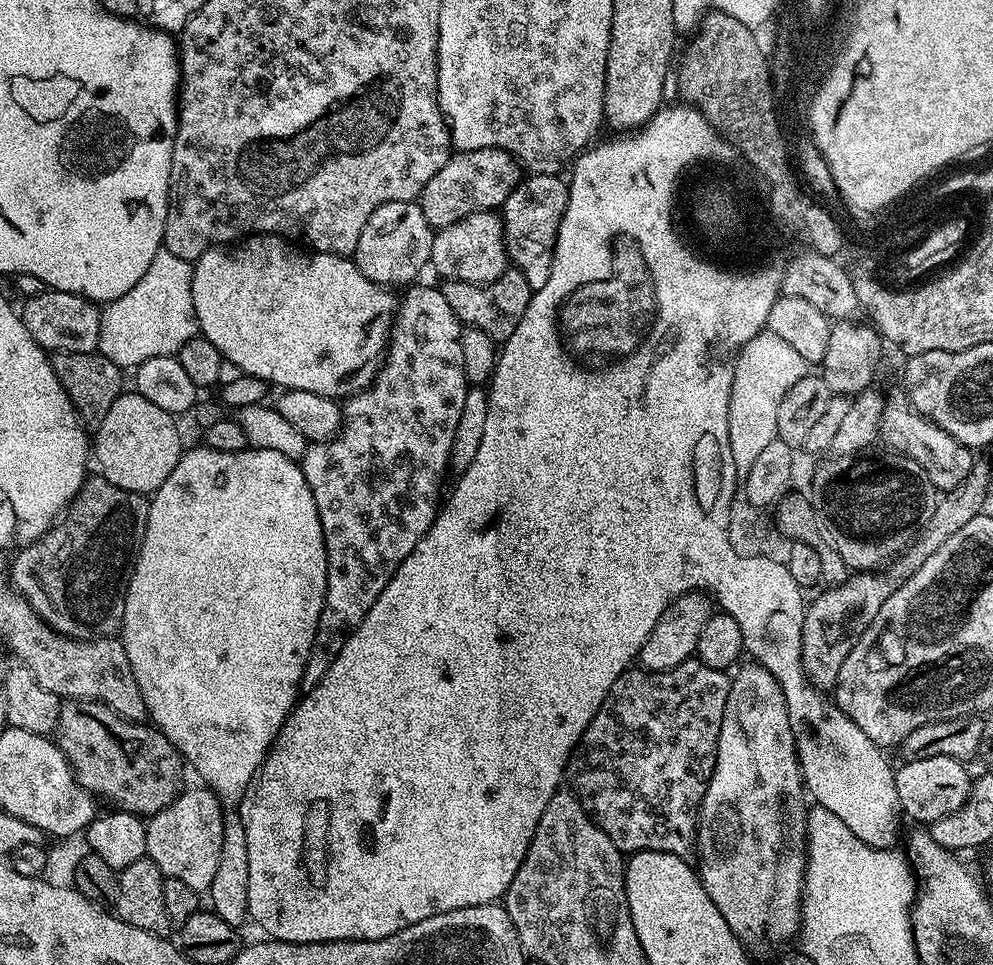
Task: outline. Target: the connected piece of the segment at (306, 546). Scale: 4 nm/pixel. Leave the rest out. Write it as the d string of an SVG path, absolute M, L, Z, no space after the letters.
M207 446L199 447L189 447L174 470L170 471L169 477L150 496L146 530L140 538L140 554L132 565L132 577L124 595L124 623L120 625L118 639L124 645L126 658L130 658L130 670L134 670L138 690L146 702L148 720L187 763L188 760L192 763L193 770L205 780L201 781L221 801L228 802L249 791L276 736L298 703L302 670L316 637L318 618L326 607L328 559L318 506L304 477L304 469L297 461L286 458L286 454L278 454L278 450L251 446L242 452L218 452Z

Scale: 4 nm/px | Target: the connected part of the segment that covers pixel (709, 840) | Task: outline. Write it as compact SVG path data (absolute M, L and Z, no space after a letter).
M755 662L741 670L737 676L731 677L726 698L726 710L722 714L722 730L718 734L716 747L716 761L712 767L712 776L704 796L700 800L698 815L696 817L696 838L694 841L694 867L700 877L706 894L710 894L710 902L718 906L718 914L726 918L726 926L730 926L732 933L737 936L741 944L784 944L788 939L795 937L800 930L800 897L804 895L804 870L808 866L808 810L804 778L800 774L800 761L796 758L796 743L792 737L790 718L786 714L786 700L780 689L780 684L770 673Z

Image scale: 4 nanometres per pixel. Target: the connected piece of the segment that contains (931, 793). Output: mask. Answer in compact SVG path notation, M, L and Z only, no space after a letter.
M952 757L918 758L917 761L905 760L901 768L895 769L896 789L900 811L905 817L917 820L917 825L931 826L938 818L954 814L966 802L970 787L970 775L963 763Z

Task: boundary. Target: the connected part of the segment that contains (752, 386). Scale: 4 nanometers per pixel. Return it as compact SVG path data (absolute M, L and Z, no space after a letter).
M767 330L759 332L757 336L750 338L750 342L746 342L746 346L742 346L742 350L736 355L736 365L732 367L732 389L729 392L728 402L728 445L737 477L743 478L750 470L750 466L754 466L758 453L778 438L776 434L778 406L786 396L786 390L794 386L794 382L809 375L809 372L810 366L804 361L802 354L794 351L784 339L778 338L778 334L773 332Z

